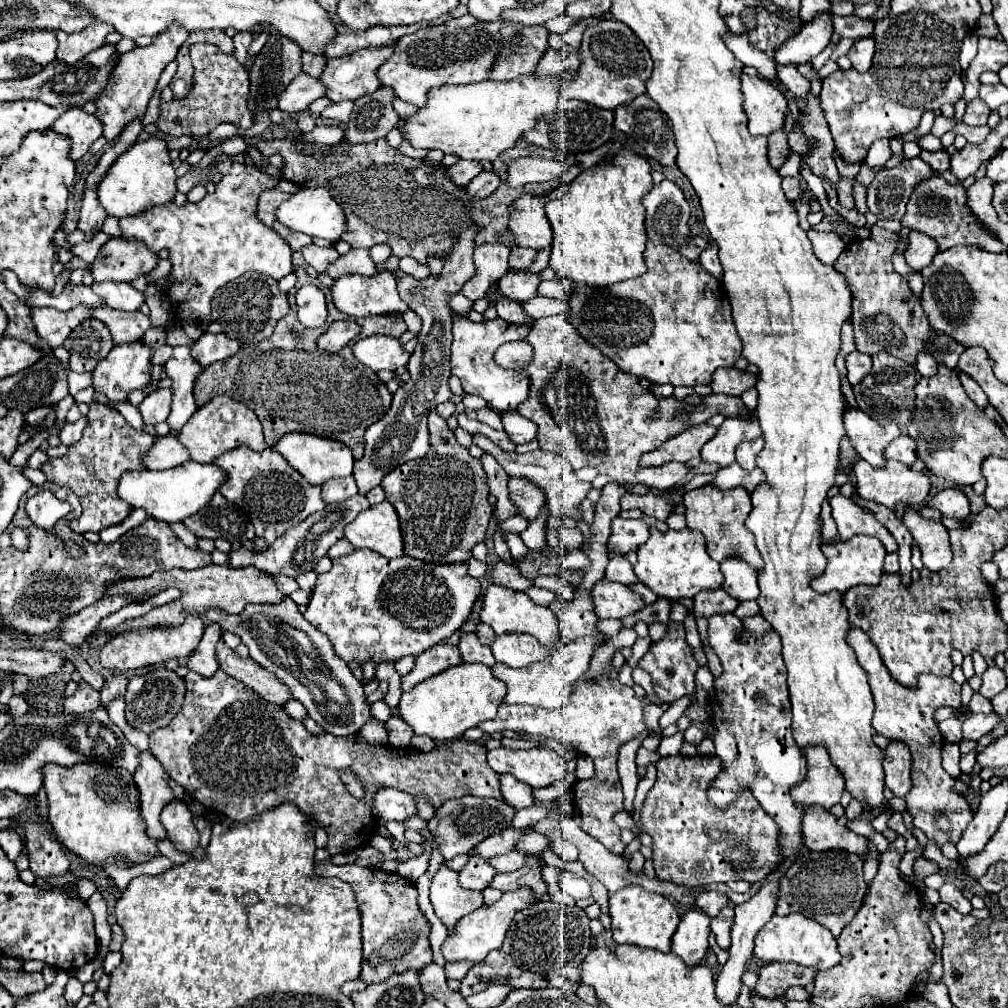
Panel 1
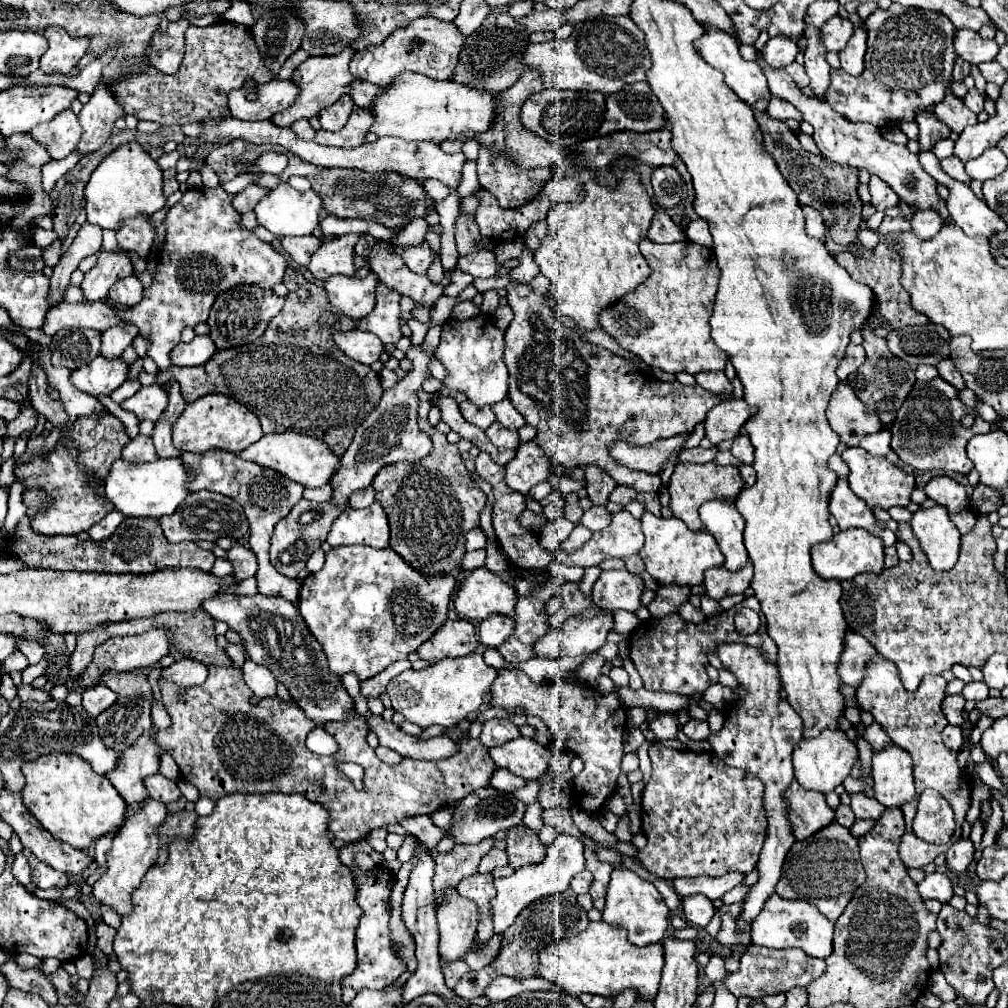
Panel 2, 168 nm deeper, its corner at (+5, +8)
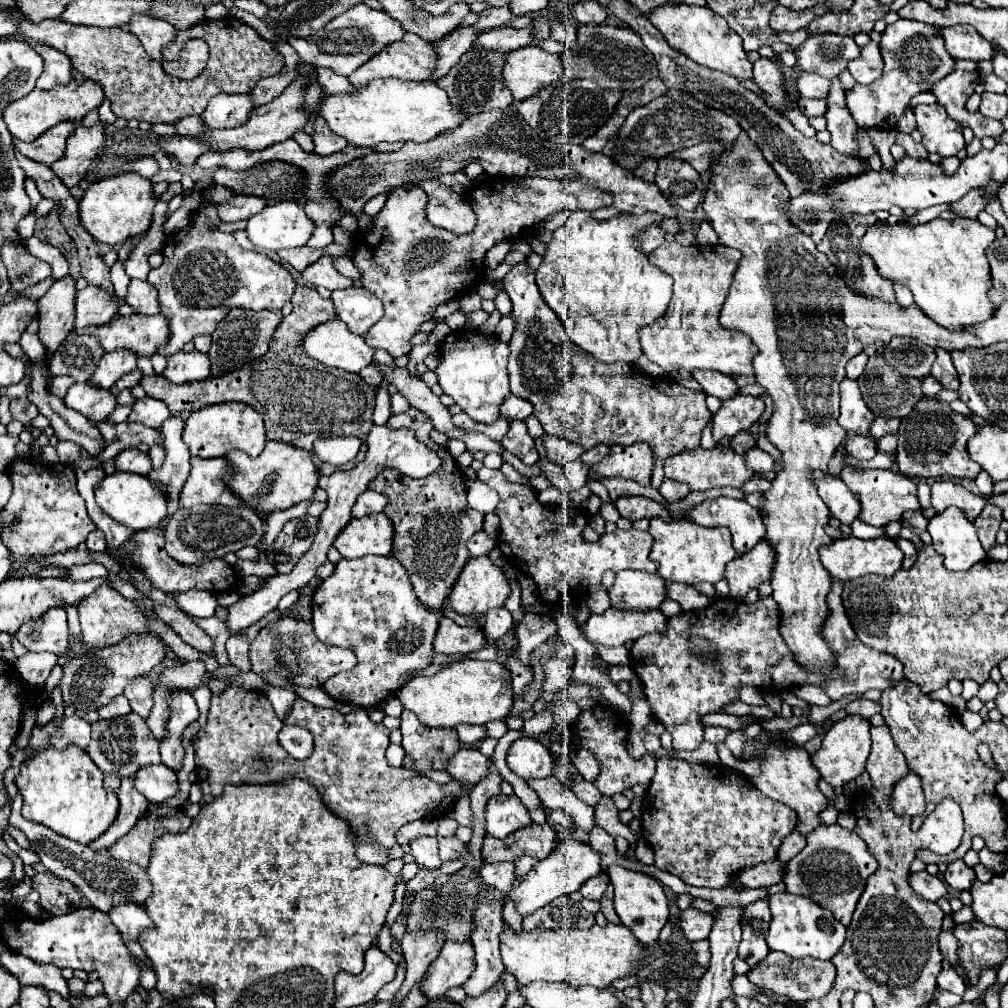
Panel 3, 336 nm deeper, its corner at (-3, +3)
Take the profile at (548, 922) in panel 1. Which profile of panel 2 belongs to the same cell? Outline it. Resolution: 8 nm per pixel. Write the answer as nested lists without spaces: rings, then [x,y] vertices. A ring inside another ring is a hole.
[[[561,892],[561,894],[553,894],[549,898],[539,898],[535,902],[531,902],[515,920],[513,926],[509,926],[503,932],[503,940],[501,940],[501,948],[499,954],[495,956],[495,960],[477,970],[477,972],[467,972],[457,986],[453,988],[453,992],[459,998],[477,998],[483,996],[483,988],[497,976],[505,974],[505,976],[515,976],[515,978],[535,978],[539,976],[539,954],[545,950],[545,946],[549,942],[555,940],[563,940],[569,936],[577,936],[581,934],[581,930],[585,930],[589,924],[587,912],[579,906],[577,896],[573,892]]]

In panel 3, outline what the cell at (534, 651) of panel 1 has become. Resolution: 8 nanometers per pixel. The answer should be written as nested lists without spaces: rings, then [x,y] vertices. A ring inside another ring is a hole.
[[[497,607],[493,611],[485,613],[485,635],[489,641],[497,641],[501,637],[505,637],[511,629],[513,629],[513,615],[505,609],[505,607]]]

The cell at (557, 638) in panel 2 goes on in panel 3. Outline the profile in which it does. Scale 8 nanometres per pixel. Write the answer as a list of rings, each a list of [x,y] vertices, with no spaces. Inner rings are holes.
[[[613,611],[591,615],[583,625],[585,639],[595,645],[623,645],[627,641],[637,641],[647,633],[665,633],[667,617],[655,611]]]

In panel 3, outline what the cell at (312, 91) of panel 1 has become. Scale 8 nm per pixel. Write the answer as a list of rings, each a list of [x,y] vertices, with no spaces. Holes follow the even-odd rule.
[[[221,93],[209,101],[201,119],[211,129],[229,129],[245,123],[251,109],[253,109],[253,103],[249,95]]]

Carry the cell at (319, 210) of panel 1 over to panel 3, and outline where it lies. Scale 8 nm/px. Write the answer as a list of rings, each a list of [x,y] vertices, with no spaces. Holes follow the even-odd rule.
[[[269,201],[269,205],[247,221],[249,241],[263,251],[279,251],[283,247],[303,247],[311,233],[313,221],[295,201]]]

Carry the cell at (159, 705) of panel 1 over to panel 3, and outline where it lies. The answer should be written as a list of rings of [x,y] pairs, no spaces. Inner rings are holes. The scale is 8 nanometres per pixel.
[[[129,713],[125,717],[117,717],[111,721],[97,721],[91,723],[91,743],[87,745],[87,753],[91,761],[103,771],[103,773],[115,773],[119,779],[133,777],[135,771],[149,763],[161,763],[161,757],[157,755],[157,739],[149,731],[147,723],[135,715]]]

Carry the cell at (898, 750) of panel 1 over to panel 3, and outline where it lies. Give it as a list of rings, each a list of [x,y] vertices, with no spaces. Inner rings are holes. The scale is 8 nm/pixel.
[[[909,771],[909,775],[901,783],[897,783],[897,787],[893,789],[891,807],[897,815],[909,815],[909,817],[921,815],[925,811],[921,779],[917,779],[917,775],[913,775],[913,771]]]

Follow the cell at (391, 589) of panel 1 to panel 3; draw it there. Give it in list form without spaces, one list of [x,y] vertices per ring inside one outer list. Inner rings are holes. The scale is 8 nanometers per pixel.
[[[393,555],[341,559],[335,573],[317,587],[311,613],[315,635],[321,643],[347,647],[357,655],[353,671],[335,675],[323,685],[323,691],[339,703],[365,709],[379,707],[409,681],[407,673],[421,671],[433,663],[433,639],[441,615],[425,611],[417,603],[405,567]]]

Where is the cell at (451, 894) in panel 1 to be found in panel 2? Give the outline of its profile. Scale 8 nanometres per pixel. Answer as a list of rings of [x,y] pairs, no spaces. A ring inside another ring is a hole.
[[[447,888],[443,900],[435,906],[439,924],[439,956],[443,960],[459,960],[477,934],[477,904],[463,898],[455,888]]]

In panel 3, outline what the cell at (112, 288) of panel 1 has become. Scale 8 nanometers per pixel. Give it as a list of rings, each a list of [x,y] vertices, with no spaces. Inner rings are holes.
[[[131,279],[125,303],[129,303],[135,309],[135,313],[141,313],[141,315],[157,315],[157,313],[161,313],[159,301],[157,301],[157,291],[147,281]]]

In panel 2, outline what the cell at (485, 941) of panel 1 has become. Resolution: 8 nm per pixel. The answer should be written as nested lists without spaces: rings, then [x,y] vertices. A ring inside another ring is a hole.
[[[557,834],[555,842],[547,848],[547,854],[541,864],[523,866],[515,870],[511,876],[495,880],[493,884],[495,884],[497,894],[491,900],[491,920],[493,920],[495,934],[503,934],[503,930],[509,928],[515,922],[515,918],[519,916],[519,912],[533,900],[551,896],[557,892],[565,892],[569,888],[571,878],[585,868],[583,848],[585,846],[583,846],[581,838],[571,836],[571,834]]]

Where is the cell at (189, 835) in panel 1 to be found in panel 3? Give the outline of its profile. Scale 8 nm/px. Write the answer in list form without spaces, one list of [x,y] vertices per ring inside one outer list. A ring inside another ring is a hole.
[[[145,765],[133,775],[133,787],[149,803],[163,803],[177,793],[177,775],[165,765]]]

